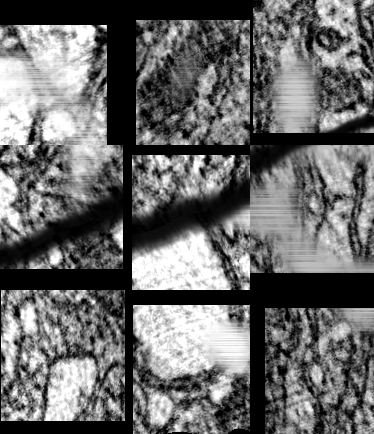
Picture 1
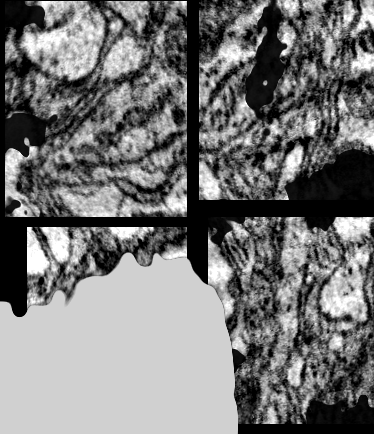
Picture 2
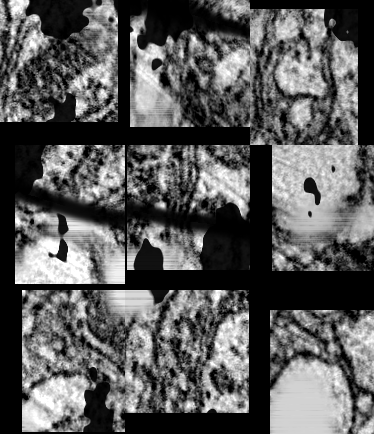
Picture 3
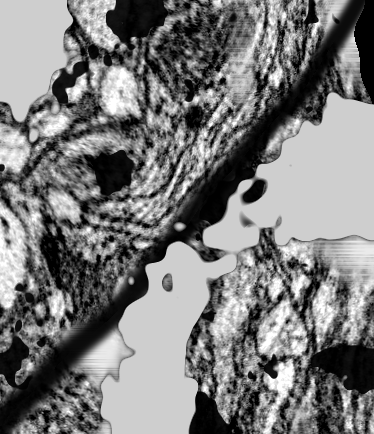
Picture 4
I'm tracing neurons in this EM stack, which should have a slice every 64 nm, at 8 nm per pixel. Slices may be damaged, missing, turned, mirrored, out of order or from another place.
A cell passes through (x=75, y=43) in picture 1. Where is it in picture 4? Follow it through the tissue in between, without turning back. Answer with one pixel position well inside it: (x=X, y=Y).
(x=103, y=5)

